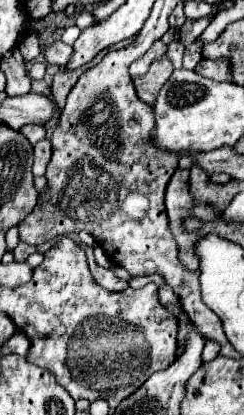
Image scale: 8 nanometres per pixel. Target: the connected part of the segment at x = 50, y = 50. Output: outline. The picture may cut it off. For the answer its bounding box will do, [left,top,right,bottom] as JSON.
[43,41,73,67]

